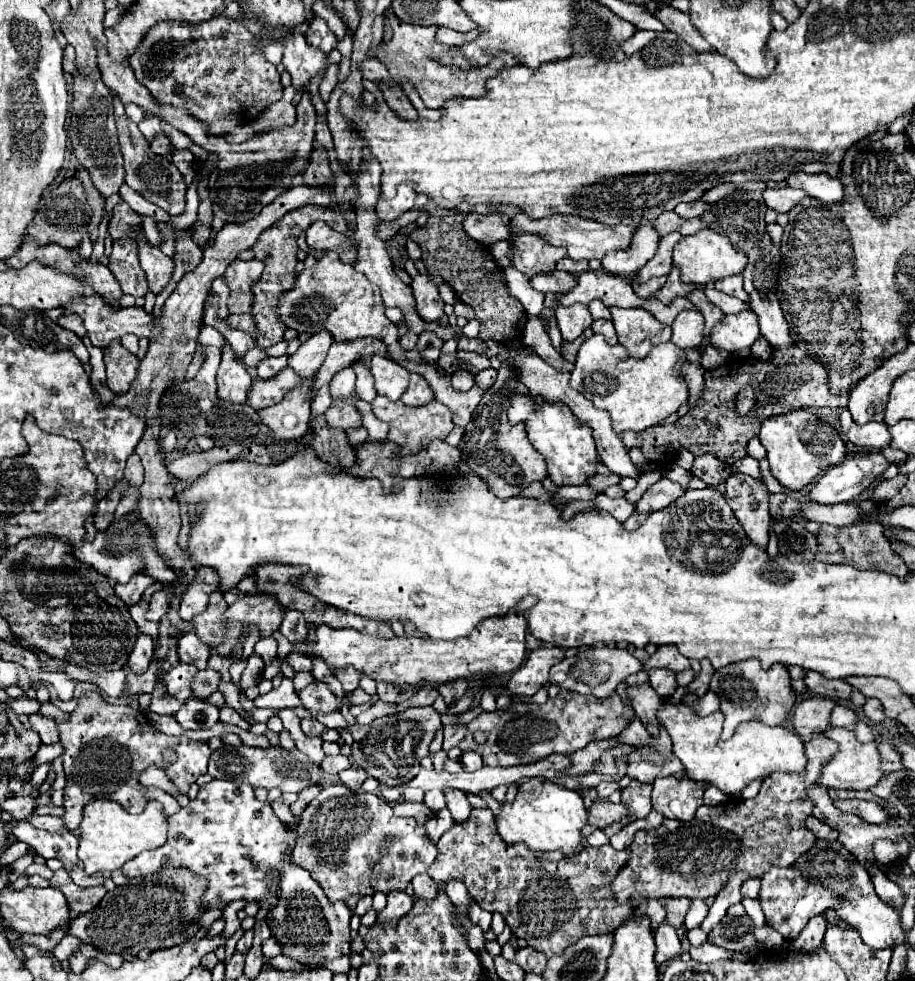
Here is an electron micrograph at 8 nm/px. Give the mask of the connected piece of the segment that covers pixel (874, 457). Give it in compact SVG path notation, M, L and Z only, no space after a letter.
M883 453L857 455L831 467L809 491L809 501L837 505L855 501L891 463Z

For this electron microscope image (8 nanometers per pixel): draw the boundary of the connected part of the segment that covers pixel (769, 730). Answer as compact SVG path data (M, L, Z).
M665 701L665 705L657 711L657 721L667 729L673 739L673 753L685 765L685 771L695 781L709 781L719 787L723 793L731 795L741 791L753 779L769 775L773 771L803 771L805 769L805 753L803 743L797 735L789 733L783 727L769 727L761 721L741 723L731 739L719 741L721 731L721 713L715 711L707 717L695 715L687 705L673 705Z

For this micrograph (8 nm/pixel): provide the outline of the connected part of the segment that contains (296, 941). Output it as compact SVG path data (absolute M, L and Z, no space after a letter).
M211 781L203 785L195 799L189 801L187 807L181 807L175 815L169 817L169 835L165 845L143 851L135 859L127 861L123 865L123 873L127 877L143 877L147 873L159 873L165 867L187 867L193 869L199 877L207 877L209 885L203 897L203 905L213 909L217 905L229 905L235 899L245 901L263 901L269 893L269 877L277 877L277 893L279 903L275 909L269 911L267 923L271 927L273 937L283 947L283 955L295 959L295 961L311 961L313 957L323 959L337 959L341 955L349 955L349 919L351 911L347 905L331 903L317 881L311 879L311 875L293 865L291 861L291 849L295 847L295 833L289 831L273 813L271 805L265 801L257 801L253 795L253 787L249 783L235 783L235 781Z

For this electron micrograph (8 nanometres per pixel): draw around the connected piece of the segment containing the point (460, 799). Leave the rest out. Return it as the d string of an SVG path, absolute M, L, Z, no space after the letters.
M445 789L445 801L447 809L451 811L453 821L467 821L467 815L471 813L471 805L467 801L467 795L459 789Z

